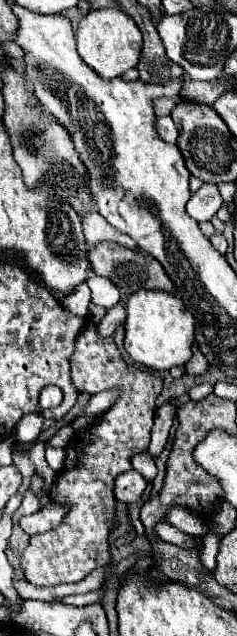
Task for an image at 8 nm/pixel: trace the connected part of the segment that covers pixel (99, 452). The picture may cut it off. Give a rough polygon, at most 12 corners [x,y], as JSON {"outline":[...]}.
{"outline":[[96,324],[72,382],[120,398],[64,446],[50,500],[70,510],[20,556],[36,586],[106,566],[114,478],[148,449],[162,378]]}

